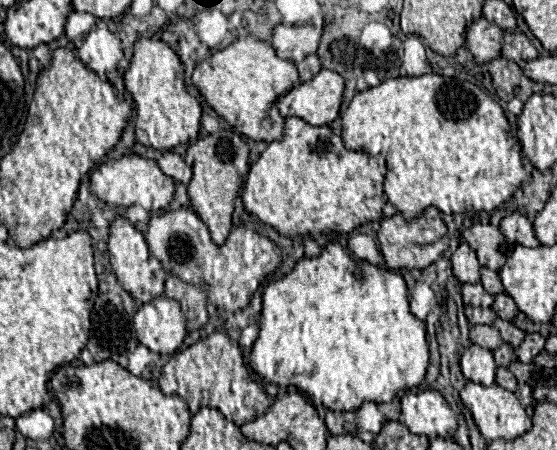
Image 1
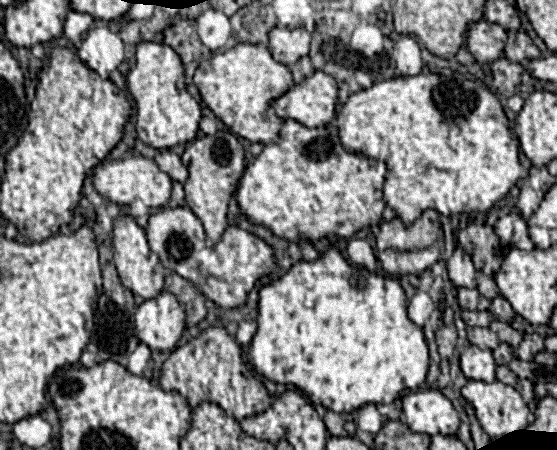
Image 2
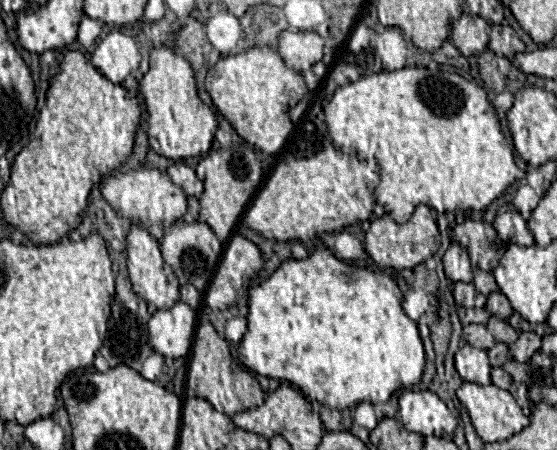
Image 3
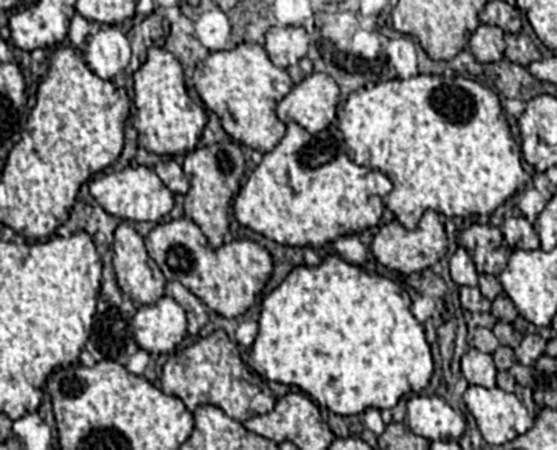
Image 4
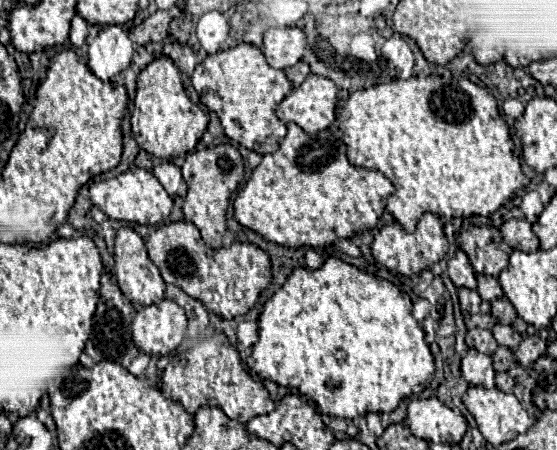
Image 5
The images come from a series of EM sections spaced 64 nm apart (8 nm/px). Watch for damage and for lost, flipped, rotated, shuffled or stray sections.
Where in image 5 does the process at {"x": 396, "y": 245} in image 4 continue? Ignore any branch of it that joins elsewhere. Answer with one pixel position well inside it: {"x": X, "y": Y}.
{"x": 408, "y": 253}

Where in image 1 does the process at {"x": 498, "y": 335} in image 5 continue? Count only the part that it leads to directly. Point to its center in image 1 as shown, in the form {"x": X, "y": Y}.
{"x": 511, "y": 334}

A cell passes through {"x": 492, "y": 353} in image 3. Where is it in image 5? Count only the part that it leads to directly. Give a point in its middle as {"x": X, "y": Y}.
{"x": 503, "y": 359}

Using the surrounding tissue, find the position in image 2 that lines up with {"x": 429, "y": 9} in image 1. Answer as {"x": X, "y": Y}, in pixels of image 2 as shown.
{"x": 426, "y": 9}

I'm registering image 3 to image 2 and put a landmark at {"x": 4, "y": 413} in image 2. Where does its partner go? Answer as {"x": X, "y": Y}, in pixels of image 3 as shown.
{"x": 16, "y": 415}

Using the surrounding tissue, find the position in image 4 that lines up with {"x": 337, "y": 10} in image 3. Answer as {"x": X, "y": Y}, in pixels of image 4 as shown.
{"x": 324, "y": 4}

